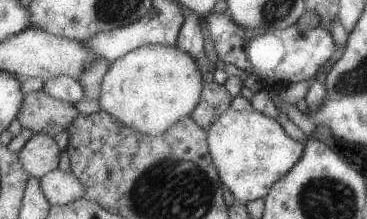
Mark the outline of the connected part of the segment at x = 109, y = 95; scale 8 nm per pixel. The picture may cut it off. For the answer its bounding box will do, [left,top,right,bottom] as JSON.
[100,45,205,136]

